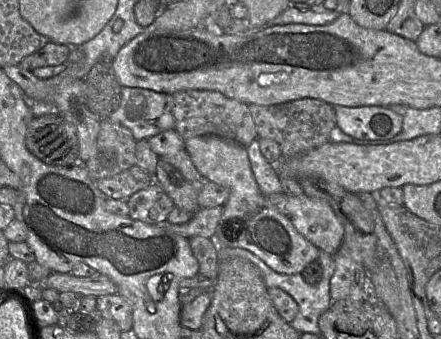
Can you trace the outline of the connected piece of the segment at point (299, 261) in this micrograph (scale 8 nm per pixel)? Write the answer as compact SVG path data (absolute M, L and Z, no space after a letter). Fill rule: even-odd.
M204 135L187 139L185 141L185 148L193 164L205 180L217 183L229 190L229 198L223 205L223 212L213 239L218 246L246 249L258 256L271 269L282 274L301 273L310 262L319 259L320 249L301 235L295 229L291 220L279 212L260 190L252 172L245 146L227 141L215 135ZM229 222L240 223L241 227L237 236L229 236L232 235L231 226L228 226Z

